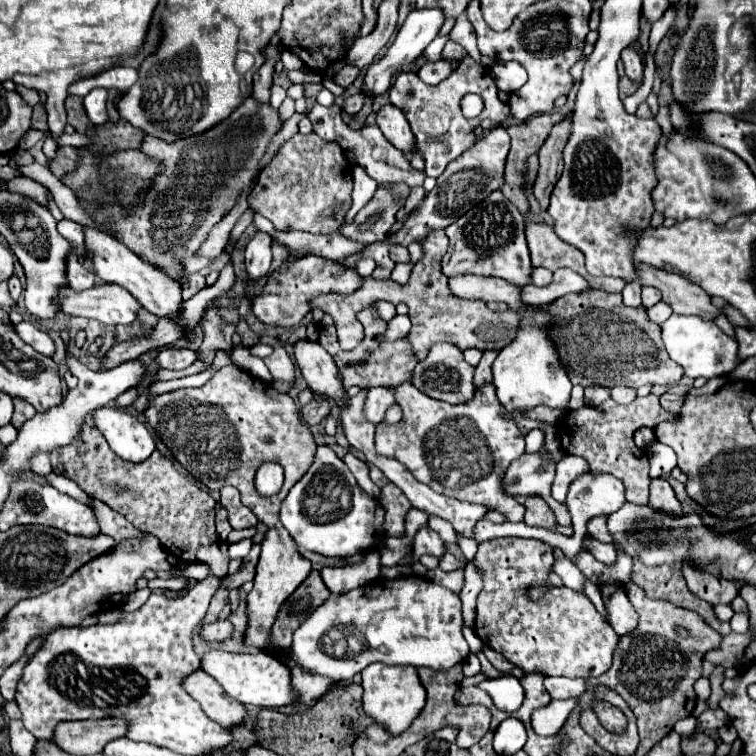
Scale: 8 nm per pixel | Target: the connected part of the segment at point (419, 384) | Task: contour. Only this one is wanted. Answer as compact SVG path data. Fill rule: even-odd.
M437 343L431 347L429 355L425 361L419 361L415 371L413 371L413 385L439 401L449 401L449 403L465 403L473 397L475 385L473 385L473 367L463 359L463 353L451 345L451 343Z

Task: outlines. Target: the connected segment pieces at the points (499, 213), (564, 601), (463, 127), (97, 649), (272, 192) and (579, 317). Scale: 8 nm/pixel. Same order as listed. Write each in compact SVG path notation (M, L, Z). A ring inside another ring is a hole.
M493 191L485 201L471 207L463 217L449 225L445 233L449 237L449 251L443 257L443 273L447 277L485 275L501 277L521 287L529 283L531 261L525 243L525 217L501 195L501 191Z
M499 537L479 545L475 563L485 577L485 587L477 597L475 633L487 647L503 653L505 659L527 673L589 679L603 675L611 667L619 635L583 593L549 583L551 545L539 539ZM535 583L549 585L541 601L531 601L525 595L525 589Z
M471 57L461 59L457 69L451 71L449 79L443 79L435 87L423 85L423 81L413 71L403 71L397 75L393 87L389 89L389 101L405 111L411 131L415 135L415 145L409 153L405 153L405 157L415 155L415 153L423 155L425 171L429 169L429 173L427 173L429 177L439 177L445 171L449 161L459 157L465 149L469 149L477 141L477 137L473 133L473 129L475 129L473 123L477 123L477 121L465 119L459 109L459 101L467 91L475 91L477 95L483 97L485 111L493 113L493 123L503 123L507 119L509 107L499 101L493 77L489 75L489 71L483 65L475 63Z
M209 575L197 581L197 585L183 597L175 599L153 593L143 607L139 607L133 613L123 613L123 619L119 619L115 625L61 627L53 631L53 635L45 637L41 647L35 651L33 659L23 669L23 677L15 693L15 701L23 713L25 729L33 733L37 739L51 739L57 721L123 717L127 721L129 739L165 747L181 755L209 755L211 751L227 745L231 741L229 731L211 721L203 713L199 703L181 689L183 675L199 669L199 657L193 651L191 635L193 629L203 623L209 601L213 593L219 589L221 581L223 577ZM65 711L71 711L71 717L65 717Z
M295 133L259 173L247 201L251 211L267 217L279 231L309 231L327 235L343 225L351 207L351 187L351 165L337 141L323 141L317 133ZM333 207L339 207L341 211L325 219L323 211Z
M585 289L581 293L569 293L553 303L547 305L547 309L555 315L555 325L551 331L551 337L557 343L561 361L565 363L565 369L569 371L569 377L575 385L581 387L591 387L591 385L599 385L599 387L615 387L615 385L623 385L623 387L643 387L643 385L675 385L679 383L679 379L683 377L681 365L677 365L661 339L661 327L657 323L653 323L647 317L647 309L645 307L627 307L621 301L621 295L611 295L599 289Z

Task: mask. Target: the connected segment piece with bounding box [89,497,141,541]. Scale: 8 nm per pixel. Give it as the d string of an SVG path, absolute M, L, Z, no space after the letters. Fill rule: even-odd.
M89 497L91 501L91 511L95 513L95 519L99 523L99 529L101 533L113 537L115 541L125 541L129 537L141 537L141 531L135 529L127 519L123 519L117 511L109 509L103 501L95 499L95 497Z

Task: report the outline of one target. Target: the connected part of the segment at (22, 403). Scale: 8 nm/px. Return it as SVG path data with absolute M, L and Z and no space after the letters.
M13 397L13 403L15 403L15 413L13 413L11 425L19 429L25 419L29 419L29 417L35 415L35 407L31 403L27 403L25 399L21 399L21 397Z

